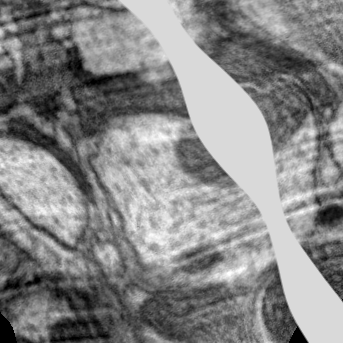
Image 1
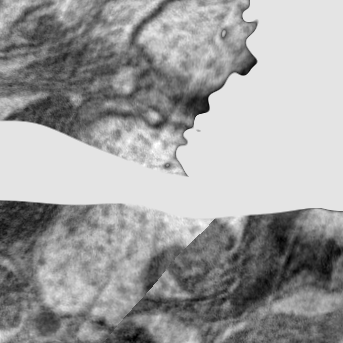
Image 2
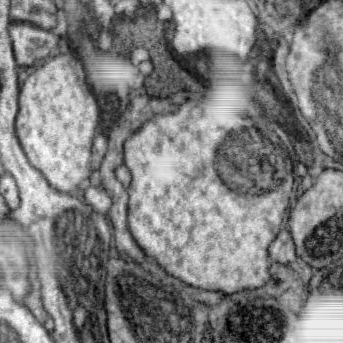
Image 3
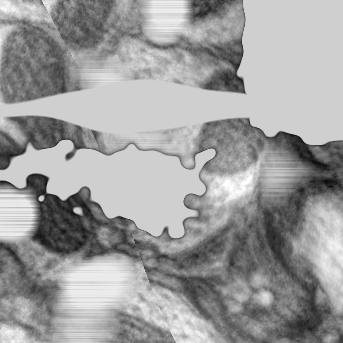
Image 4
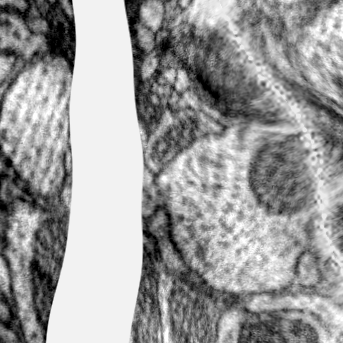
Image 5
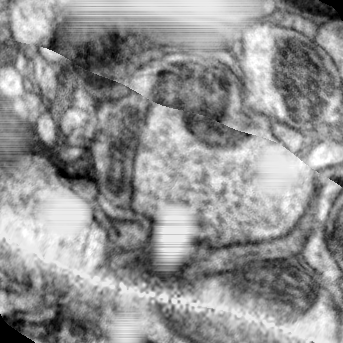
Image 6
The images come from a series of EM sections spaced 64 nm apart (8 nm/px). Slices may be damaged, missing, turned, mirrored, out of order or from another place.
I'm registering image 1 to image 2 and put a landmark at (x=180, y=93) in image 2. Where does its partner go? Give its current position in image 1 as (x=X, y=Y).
(x=83, y=195)

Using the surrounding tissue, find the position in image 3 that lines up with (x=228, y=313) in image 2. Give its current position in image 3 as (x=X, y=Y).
(x=309, y=149)

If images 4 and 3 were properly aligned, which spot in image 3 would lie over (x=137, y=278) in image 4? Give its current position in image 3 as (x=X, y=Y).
(x=61, y=133)

